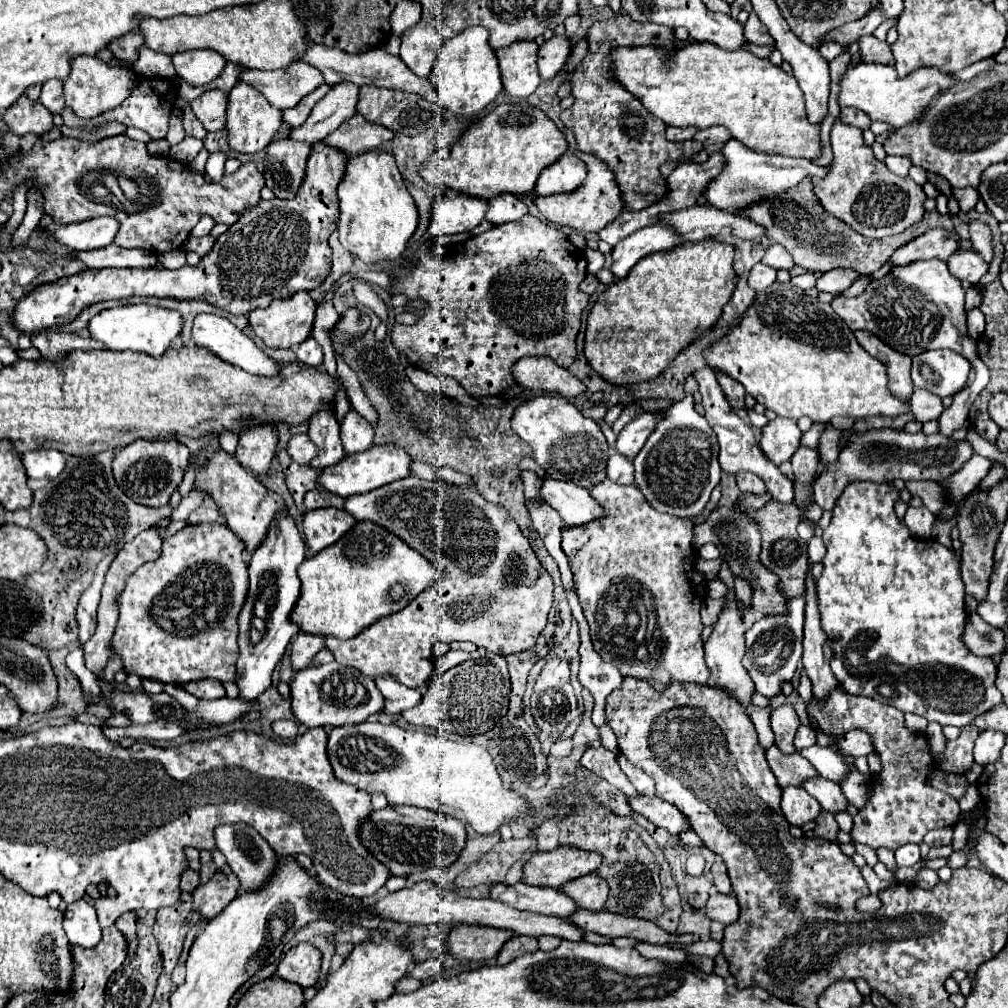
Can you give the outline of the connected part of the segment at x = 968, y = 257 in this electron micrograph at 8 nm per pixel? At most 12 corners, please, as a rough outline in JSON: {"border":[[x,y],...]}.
{"border":[[958,250],[948,258],[956,278],[974,286],[988,264],[974,250]]}

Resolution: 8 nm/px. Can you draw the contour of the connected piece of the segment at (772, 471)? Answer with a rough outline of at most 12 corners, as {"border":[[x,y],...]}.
{"border":[[712,368],[696,370],[722,472],[752,472],[770,496],[794,502],[794,484],[764,456],[730,408]]}

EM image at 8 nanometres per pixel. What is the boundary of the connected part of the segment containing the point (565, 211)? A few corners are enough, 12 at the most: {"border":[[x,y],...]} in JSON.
{"border":[[596,156],[568,194],[534,196],[540,214],[578,232],[600,232],[622,212],[622,190]]}

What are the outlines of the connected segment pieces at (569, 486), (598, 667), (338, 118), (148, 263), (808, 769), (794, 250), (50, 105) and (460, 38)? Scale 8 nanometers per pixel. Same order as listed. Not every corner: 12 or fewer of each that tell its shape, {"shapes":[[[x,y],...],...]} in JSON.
{"shapes":[[[546,478],[542,498],[574,528],[604,516],[590,492]],[[566,592],[579,625],[578,680],[596,700],[592,722],[602,726],[606,696],[622,684],[616,666],[592,648],[576,594]],[[340,82],[290,138],[316,144],[356,114],[358,86]],[[116,244],[72,258],[86,268],[152,268],[148,250]],[[778,746],[766,760],[780,784],[802,786],[818,772],[800,752],[784,754]],[[804,178],[736,210],[812,272],[876,272],[898,246],[950,216],[926,212],[898,236],[866,238],[828,214]],[[62,82],[42,84],[40,102],[52,114],[66,108]],[[484,26],[438,50],[440,105],[476,114],[502,92]]]}

